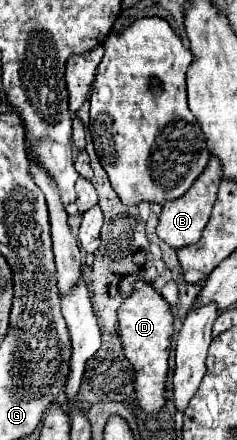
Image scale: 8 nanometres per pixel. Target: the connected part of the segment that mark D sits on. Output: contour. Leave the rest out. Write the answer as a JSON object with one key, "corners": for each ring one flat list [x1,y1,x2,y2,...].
{"corners":[[145,281,135,283,135,291,123,301,117,311,119,317,119,337,123,343,125,357,135,369,135,395,137,403,147,413,157,413,167,403,165,383,167,383,167,359,173,337,173,313,169,303]]}

